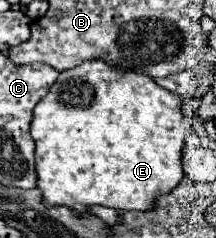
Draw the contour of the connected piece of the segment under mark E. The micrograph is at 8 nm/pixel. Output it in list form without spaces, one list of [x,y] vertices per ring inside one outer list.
[[[91,60],[87,64],[81,64],[79,68],[71,68],[67,72],[61,72],[55,84],[49,88],[47,96],[39,100],[39,104],[33,110],[33,122],[31,122],[31,136],[37,144],[35,148],[35,164],[37,164],[37,174],[39,174],[39,190],[43,192],[43,202],[53,208],[53,206],[67,206],[71,208],[77,216],[89,216],[89,206],[107,206],[115,210],[153,210],[155,200],[163,194],[169,194],[183,178],[183,152],[185,152],[185,140],[191,134],[191,126],[187,120],[183,120],[183,102],[179,96],[167,92],[165,88],[157,86],[149,76],[135,74],[135,72],[119,72],[101,60]]]

